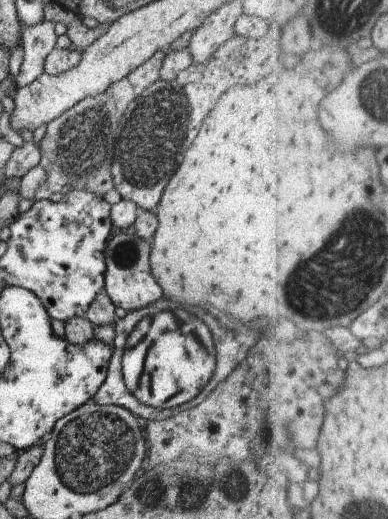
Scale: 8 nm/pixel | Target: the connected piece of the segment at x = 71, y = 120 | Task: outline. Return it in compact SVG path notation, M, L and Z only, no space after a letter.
M161 49L155 52L145 63L138 65L133 71L130 71L123 79L114 81L107 86L104 92L97 95L85 96L80 99L73 107L64 111L61 115L53 118L46 123L45 132L38 141L41 152L40 160L29 171L26 171L18 181L17 189L20 198L37 200L48 199L49 193L60 192L65 194L72 189L86 189L91 193L102 196L113 186L113 180L110 174L111 156L113 155L113 146L116 142L118 123L121 114L129 107L141 92L146 90L148 85L160 79L160 69L165 50Z

